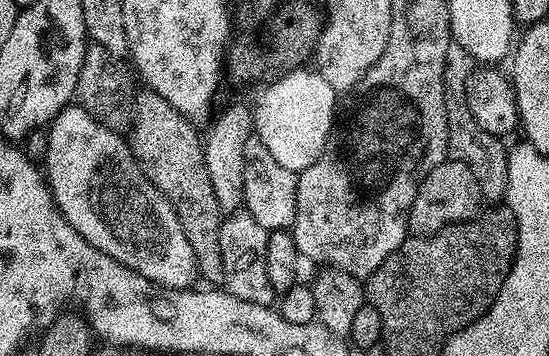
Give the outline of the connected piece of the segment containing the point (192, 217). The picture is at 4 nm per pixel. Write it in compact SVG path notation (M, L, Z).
M141 91L136 94L131 105L131 128L128 130L127 140L143 175L147 175L147 179L163 194L167 203L171 203L183 227L183 235L187 235L187 243L191 243L198 274L202 278L224 278L223 255L219 251L219 231L223 214L219 207L219 199L215 199L215 187L211 187L211 175L207 175L205 146L198 126L187 120L179 111L175 111L175 107L171 107L171 103L167 103L167 99L163 99L158 93Z

